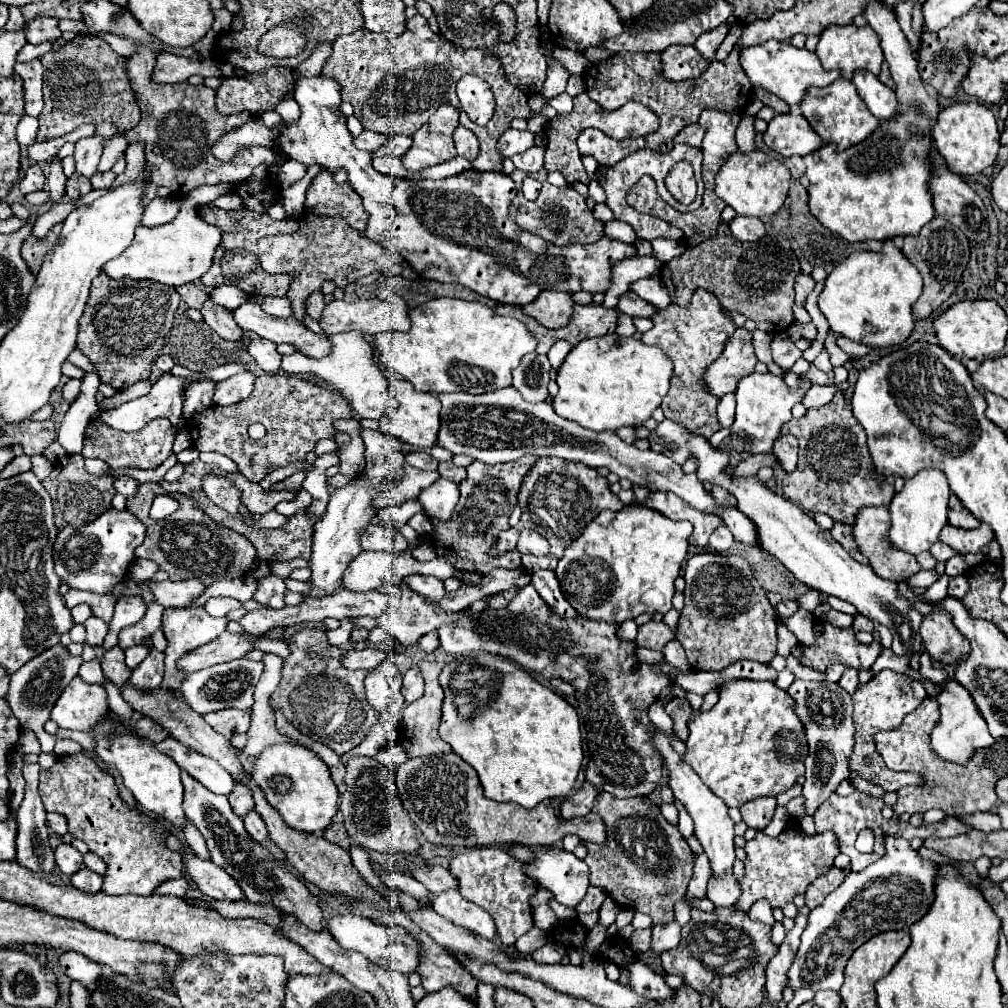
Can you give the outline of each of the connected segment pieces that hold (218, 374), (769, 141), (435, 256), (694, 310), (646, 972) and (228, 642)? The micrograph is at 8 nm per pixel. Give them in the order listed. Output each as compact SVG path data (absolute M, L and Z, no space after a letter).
M226 364L226 366L216 366L216 368L208 370L208 372L204 372L202 380L214 380L214 382L220 382L220 380L226 380L226 378L228 378L228 376L232 376L232 374L242 372L242 370L246 370L246 366L242 366L242 364Z
M778 114L768 122L768 128L764 132L764 144L788 158L792 154L806 156L822 146L822 140L812 130L812 126L806 122L802 114Z
M322 74L316 76L316 78L298 78L296 84L294 84L294 98L296 98L296 102L300 104L302 114L300 114L298 122L292 122L292 124L280 122L280 124L274 126L274 130L276 130L276 140L274 140L272 150L278 152L278 154L282 154L282 156L288 158L288 160L298 160L298 162L302 162L304 166L318 164L318 166L322 166L322 170L328 170L328 172L332 172L332 174L334 174L336 170L344 170L344 172L348 174L348 184L350 184L350 186L354 188L354 192L362 198L364 210L366 210L368 216L370 216L368 228L366 228L366 236L368 236L370 240L376 240L376 242L388 246L388 250L402 254L404 260L406 260L422 278L426 278L426 280L456 282L456 284L462 284L462 286L466 286L466 288L470 288L470 290L482 294L482 296L488 296L488 298L494 300L494 302L524 306L524 304L530 304L542 290L562 290L562 292L568 292L568 294L574 294L574 292L580 292L580 290L590 292L590 294L606 292L608 286L610 286L610 280L612 280L612 264L614 264L616 260L624 260L624 258L636 256L634 244L624 244L624 242L612 240L612 238L608 238L608 236L602 236L596 244L586 244L586 246L550 246L548 242L542 242L542 238L538 238L536 234L530 234L530 232L518 228L518 224L510 218L510 210L508 210L512 198L516 196L516 184L514 184L514 180L512 180L508 174L504 174L504 172L478 172L478 170L466 170L466 172L460 172L460 174L456 174L456 176L450 176L450 178L444 178L444 180L436 180L436 182L394 180L394 178L390 178L390 176L386 176L386 174L382 174L382 172L376 172L374 166L372 166L372 156L370 156L368 152L364 152L364 150L358 150L358 148L354 146L354 142L352 142L352 134L350 134L348 128L346 128L346 118L344 118L342 112L338 110L338 106L340 106L340 102L342 102L342 100L340 100L340 86L338 86L338 82L332 80L332 78L324 78Z
M696 290L692 296L692 302L688 306L676 306L670 304L668 308L660 310L652 320L654 328L644 332L642 342L658 346L672 362L674 362L674 374L670 382L670 390L666 398L662 400L660 408L668 420L674 420L688 428L694 434L702 434L704 438L710 438L714 432L720 430L718 418L716 418L716 406L718 398L714 398L706 390L704 372L706 368L722 354L726 340L732 336L736 326L728 316L722 314L720 302L714 294L706 290Z
M640 960L628 968L630 968L630 988L636 994L644 998L672 998L674 996L674 990L664 982L664 978L654 974Z
M224 632L220 634L220 638L216 638L214 642L200 646L192 652L188 652L186 656L182 656L178 660L178 666L184 672L196 672L214 664L222 664L222 662L230 662L236 658L244 658L248 652L254 650L254 642L258 638L264 638L266 634L252 634L252 632L242 632L242 634L232 634L232 632Z

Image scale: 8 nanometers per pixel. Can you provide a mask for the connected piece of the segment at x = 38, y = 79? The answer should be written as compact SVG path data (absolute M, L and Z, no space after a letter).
M30 60L26 64L16 62L16 74L24 78L24 92L26 92L26 114L40 116L42 112L42 64L40 60Z

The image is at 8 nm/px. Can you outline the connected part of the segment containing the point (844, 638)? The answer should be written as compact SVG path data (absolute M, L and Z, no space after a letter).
M814 620L816 642L814 646L802 648L800 664L826 672L832 664L844 664L856 670L868 670L882 652L878 641L860 644L852 628L838 628L824 620Z

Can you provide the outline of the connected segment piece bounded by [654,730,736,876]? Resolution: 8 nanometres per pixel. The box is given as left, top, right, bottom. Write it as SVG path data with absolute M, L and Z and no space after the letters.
M662 730L654 732L654 746L658 746L658 750L664 758L664 764L668 770L668 786L672 788L676 800L682 802L682 806L694 820L694 834L696 834L698 842L702 844L706 856L710 858L712 874L720 876L720 874L732 872L736 854L734 854L734 822L728 816L728 806L724 806L724 802L718 796L710 794L710 790L700 782L700 778L694 774L694 770L680 760L680 754L672 750L672 746Z

